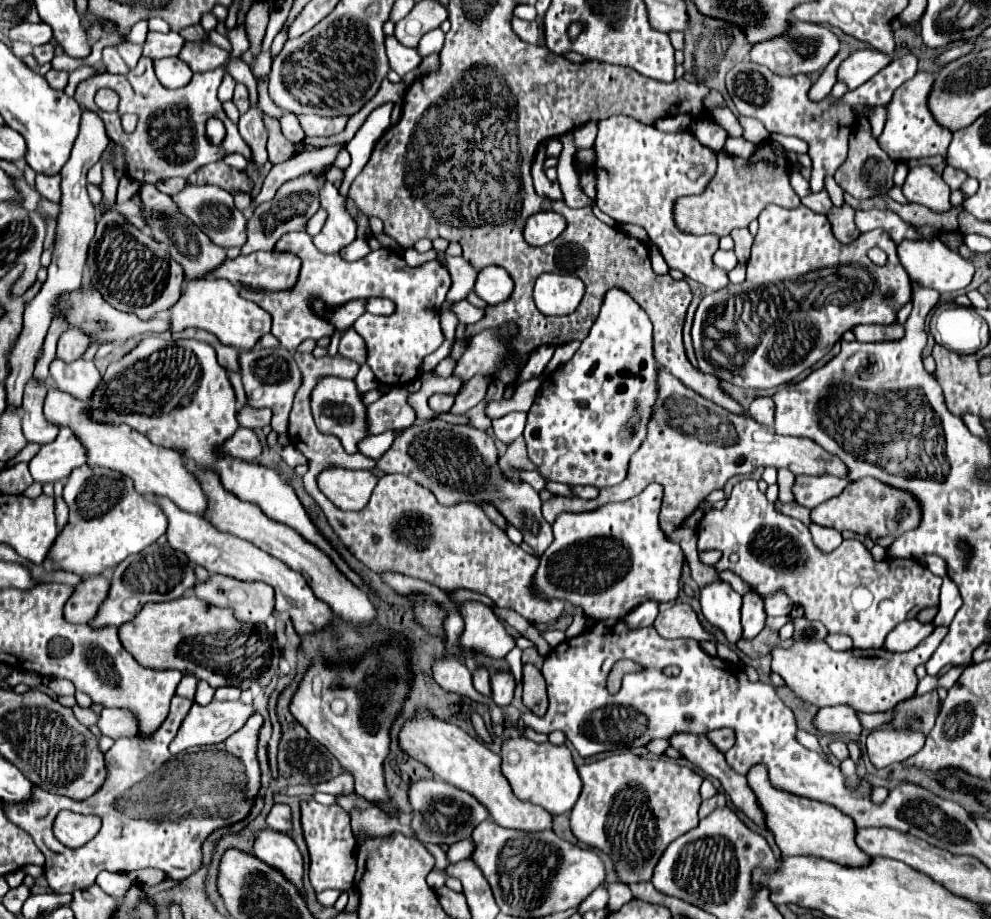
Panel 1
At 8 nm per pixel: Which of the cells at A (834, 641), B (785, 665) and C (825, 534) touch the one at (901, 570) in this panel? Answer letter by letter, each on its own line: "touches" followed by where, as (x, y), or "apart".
A: touches (845, 634)
B: touches (868, 649)
C: touches (816, 545)

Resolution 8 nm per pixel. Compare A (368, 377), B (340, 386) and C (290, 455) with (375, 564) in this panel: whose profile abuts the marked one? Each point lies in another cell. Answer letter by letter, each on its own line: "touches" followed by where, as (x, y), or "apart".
A: touches (357, 372)
B: touches (310, 405)
C: touches (300, 451)

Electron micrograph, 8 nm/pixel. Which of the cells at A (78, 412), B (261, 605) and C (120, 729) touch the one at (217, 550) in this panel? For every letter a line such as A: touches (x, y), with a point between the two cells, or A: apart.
A: touches (179, 506)
B: touches (250, 581)
C: apart

